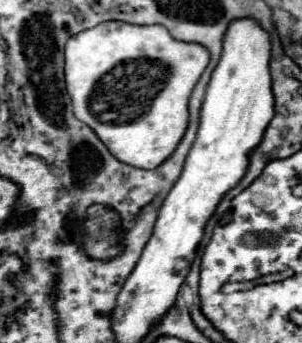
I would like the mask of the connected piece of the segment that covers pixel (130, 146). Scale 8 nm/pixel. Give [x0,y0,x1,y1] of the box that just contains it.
[65,22,209,168]

